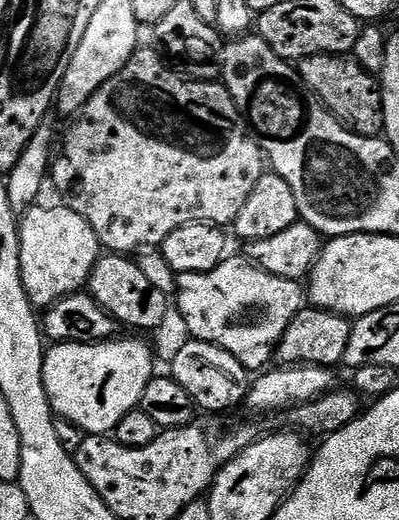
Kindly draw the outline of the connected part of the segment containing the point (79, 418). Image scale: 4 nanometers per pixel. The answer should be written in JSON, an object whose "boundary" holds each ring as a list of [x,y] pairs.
{"boundary":[[[116,337],[105,343],[56,343],[46,348],[43,357],[45,393],[51,402],[51,410],[60,419],[68,419],[87,435],[107,435],[114,432],[117,421],[125,413],[139,407],[145,393],[145,385],[156,374],[155,359],[151,351],[139,339]]]}

